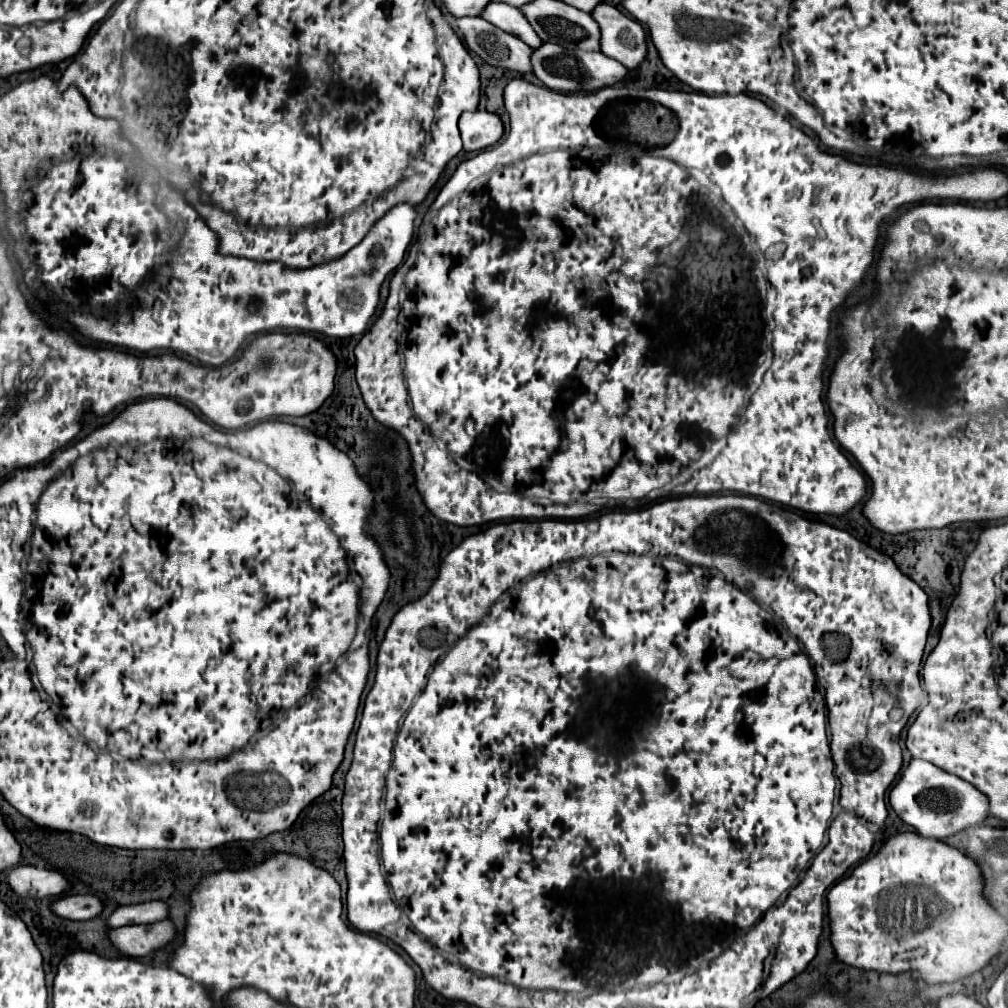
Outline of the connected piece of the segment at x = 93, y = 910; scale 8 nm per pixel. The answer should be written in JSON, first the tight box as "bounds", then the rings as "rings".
{"bounds":[49,895,103,921],"rings":[[[63,895],[63,897],[57,897],[49,905],[49,909],[63,919],[85,921],[99,915],[103,909],[103,903],[93,895]]]}

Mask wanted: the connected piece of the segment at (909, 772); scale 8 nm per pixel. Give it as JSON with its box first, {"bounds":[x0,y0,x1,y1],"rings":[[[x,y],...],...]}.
{"bounds":[889,759,987,839],"rings":[[[913,759],[903,771],[899,783],[889,793],[889,803],[895,813],[923,837],[945,839],[957,831],[977,825],[987,817],[987,797],[971,783],[945,773],[923,759]]]}

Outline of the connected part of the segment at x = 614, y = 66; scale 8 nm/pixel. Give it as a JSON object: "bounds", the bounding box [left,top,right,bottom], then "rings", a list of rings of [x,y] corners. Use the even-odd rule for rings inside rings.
{"bounds":[531,43,627,91],"rings":[[[541,43],[539,47],[533,49],[531,53],[531,67],[533,67],[533,73],[537,79],[541,79],[549,89],[555,89],[555,91],[597,91],[599,87],[605,87],[605,85],[615,85],[619,83],[625,75],[627,75],[627,69],[603,55],[601,51],[583,51],[583,49],[577,49],[577,47],[563,47],[559,43]]]}

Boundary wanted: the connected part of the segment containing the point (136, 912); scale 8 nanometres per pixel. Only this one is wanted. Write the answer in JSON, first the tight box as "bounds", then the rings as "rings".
{"bounds":[109,901,167,927],"rings":[[[149,901],[149,903],[135,903],[135,905],[119,905],[109,917],[109,927],[125,927],[137,923],[155,923],[167,917],[167,905],[163,901]]]}

